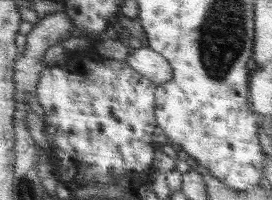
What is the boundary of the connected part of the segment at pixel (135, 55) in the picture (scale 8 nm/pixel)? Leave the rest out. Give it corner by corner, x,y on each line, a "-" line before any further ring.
142,46
132,50
125,61
133,70
139,71
158,86
169,82
174,73
173,66
168,59
149,47

